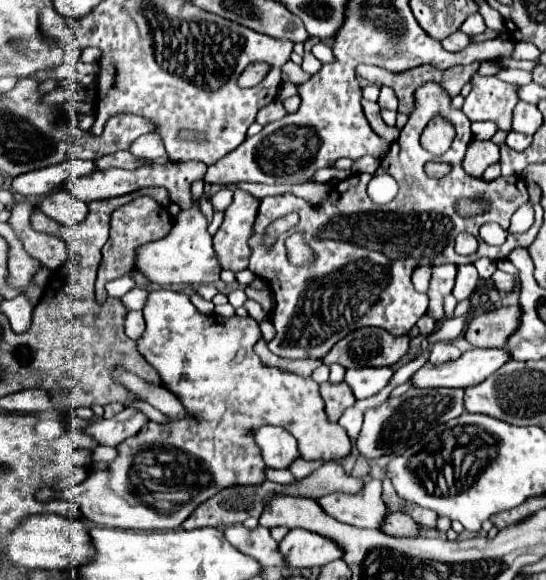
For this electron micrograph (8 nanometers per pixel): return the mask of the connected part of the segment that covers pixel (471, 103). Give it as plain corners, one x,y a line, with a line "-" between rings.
472,76
472,90
464,100
462,112
470,122
492,120
498,128
512,128
512,110
518,104
518,86
498,80
496,76

